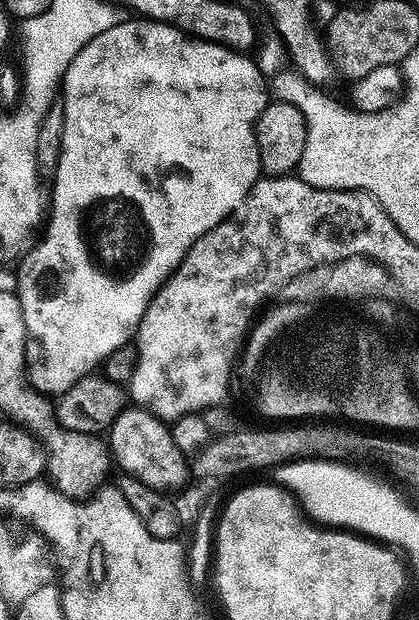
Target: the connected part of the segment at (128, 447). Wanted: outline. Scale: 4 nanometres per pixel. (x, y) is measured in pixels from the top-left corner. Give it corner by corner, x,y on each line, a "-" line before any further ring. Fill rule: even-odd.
128,405
112,420
107,431
106,443
111,458
115,466
117,463
124,470
127,478
137,479
142,481
142,485
150,485
156,491
165,493
179,492
189,482
185,454
178,449
178,445
174,445
171,426
157,415
151,415
143,407

